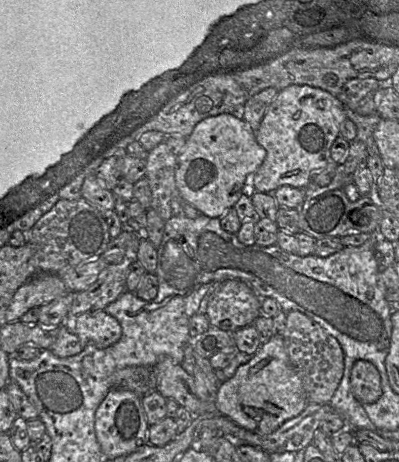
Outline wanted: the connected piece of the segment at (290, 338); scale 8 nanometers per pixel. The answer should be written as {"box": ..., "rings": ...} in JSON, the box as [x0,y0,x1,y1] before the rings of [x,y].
{"box":[281,311,344,404],"rings":[[[299,311],[286,312],[286,324],[281,335],[289,360],[300,377],[309,403],[330,404],[344,374],[344,352],[338,340],[313,319]]]}

